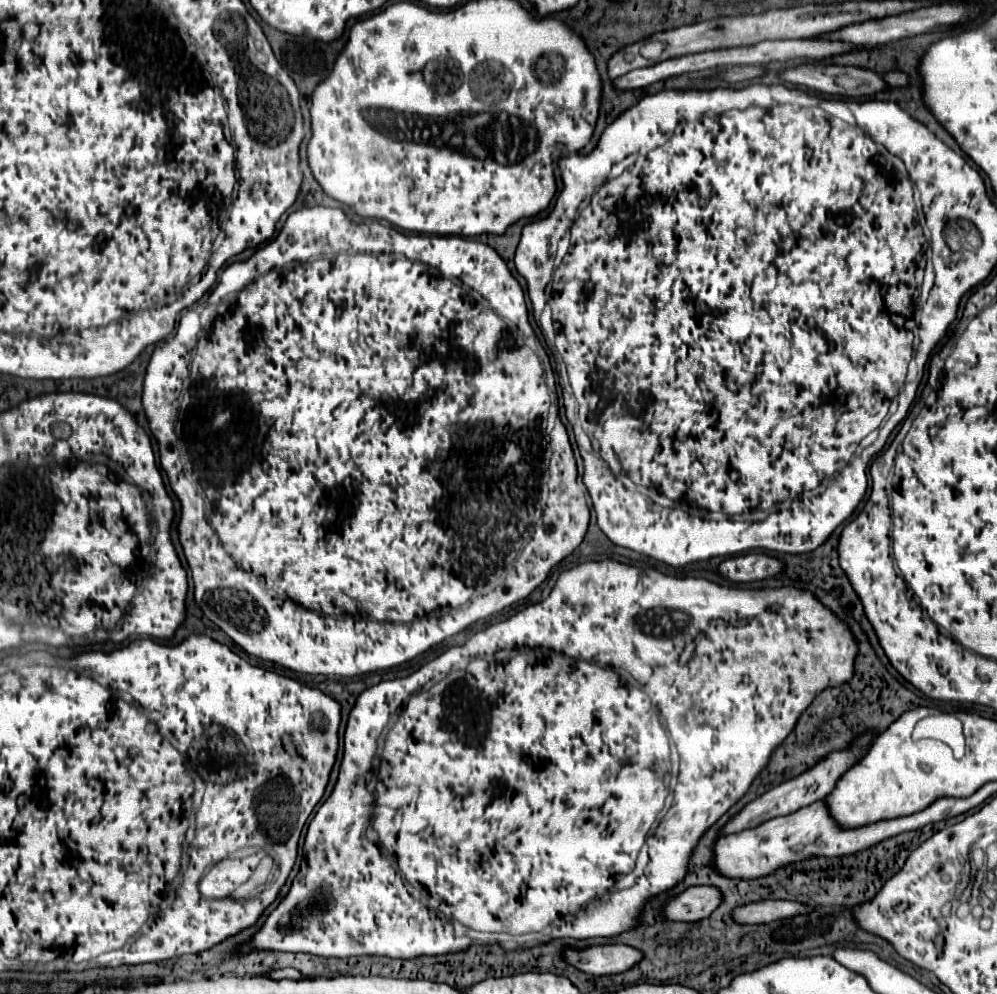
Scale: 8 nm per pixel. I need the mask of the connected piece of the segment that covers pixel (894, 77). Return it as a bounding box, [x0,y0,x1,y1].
[884,71,910,87]

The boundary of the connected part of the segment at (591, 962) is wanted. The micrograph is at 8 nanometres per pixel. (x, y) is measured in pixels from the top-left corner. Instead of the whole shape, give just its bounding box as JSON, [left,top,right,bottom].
[568,945,644,975]

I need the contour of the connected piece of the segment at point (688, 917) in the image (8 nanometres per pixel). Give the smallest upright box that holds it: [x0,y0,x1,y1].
[664,885,722,921]

